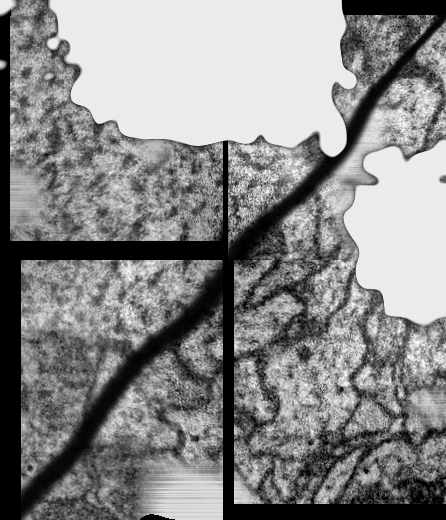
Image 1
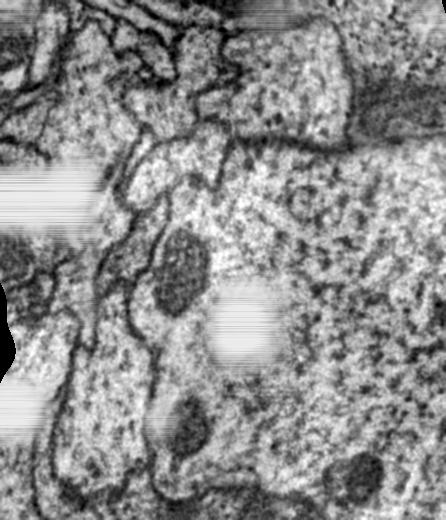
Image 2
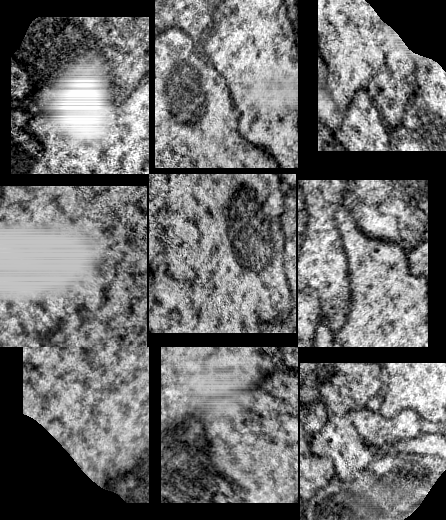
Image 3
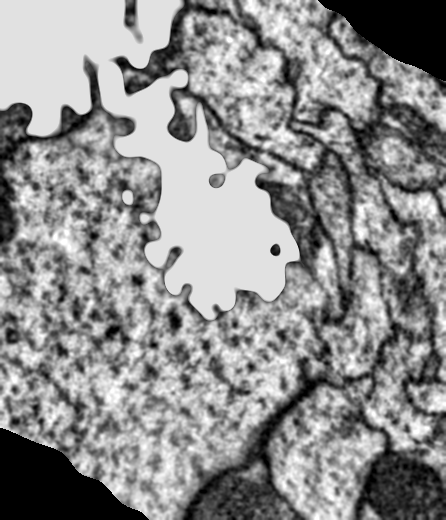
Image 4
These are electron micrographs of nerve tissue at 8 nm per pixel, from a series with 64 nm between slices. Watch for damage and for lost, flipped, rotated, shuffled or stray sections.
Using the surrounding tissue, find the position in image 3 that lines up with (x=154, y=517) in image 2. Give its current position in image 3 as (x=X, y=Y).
(x=167, y=1)

